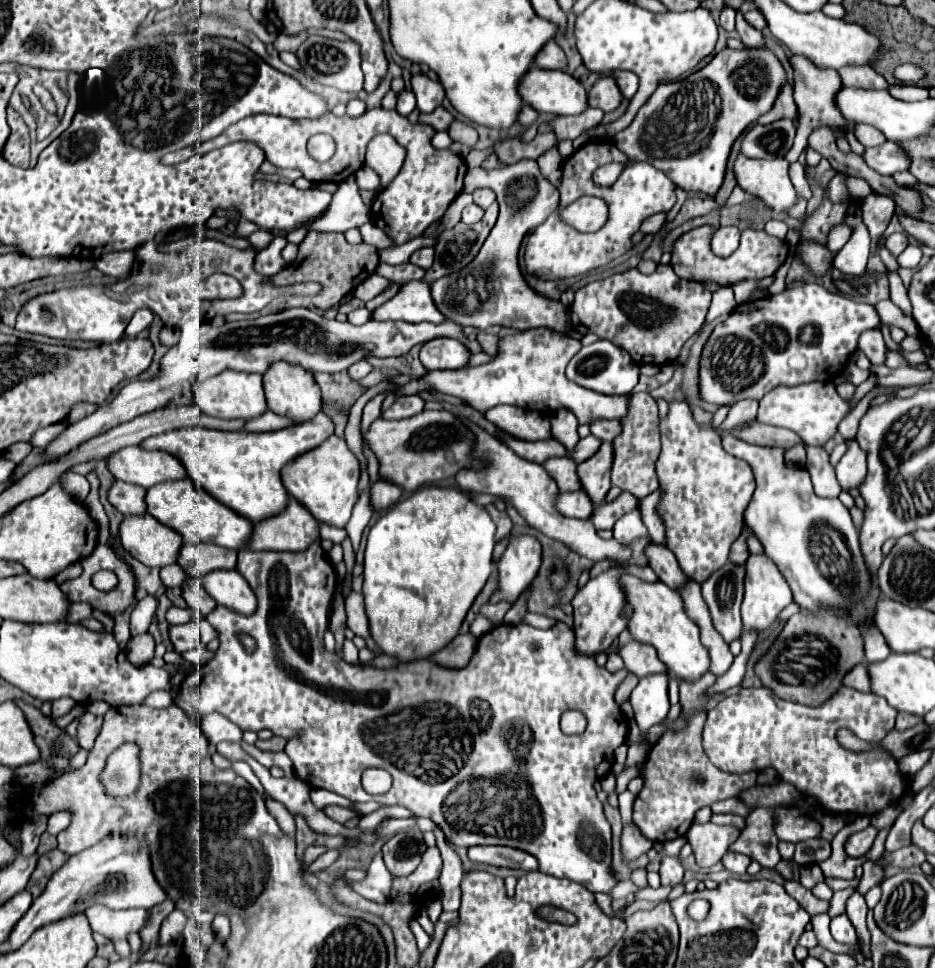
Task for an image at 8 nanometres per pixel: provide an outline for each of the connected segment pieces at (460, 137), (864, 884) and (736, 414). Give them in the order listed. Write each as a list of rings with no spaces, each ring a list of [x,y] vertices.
[[[454,120],[454,124],[450,124],[448,128],[448,134],[454,142],[460,142],[460,144],[466,144],[466,146],[474,146],[476,140],[478,140],[478,134],[476,130],[470,126],[470,124],[464,124],[460,120]]]
[[[865,862],[862,865],[863,875],[860,884],[858,884],[858,890],[862,894],[866,894],[872,886],[878,886],[882,882],[882,876],[884,876],[884,870],[880,866],[876,866],[874,862]]]
[[[754,400],[736,402],[728,412],[728,418],[720,425],[720,430],[730,430],[738,424],[746,424],[746,422],[756,420],[756,410],[758,410],[758,402],[754,402]]]

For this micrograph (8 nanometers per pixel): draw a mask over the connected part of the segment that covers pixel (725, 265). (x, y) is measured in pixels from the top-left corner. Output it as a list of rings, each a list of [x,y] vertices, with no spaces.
[[[700,226],[694,228],[686,234],[682,234],[672,248],[672,260],[670,266],[674,272],[684,278],[684,280],[694,280],[694,282],[714,282],[718,286],[732,286],[740,280],[760,280],[766,276],[772,276],[787,259],[790,247],[785,240],[778,240],[774,236],[768,236],[764,230],[743,230],[740,236],[738,250],[730,254],[728,258],[718,258],[710,250],[710,240],[712,240],[712,226]]]

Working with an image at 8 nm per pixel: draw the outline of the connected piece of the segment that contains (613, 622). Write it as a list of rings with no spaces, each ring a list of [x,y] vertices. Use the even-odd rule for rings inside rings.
[[[612,568],[596,578],[590,578],[584,588],[578,590],[578,594],[572,600],[574,606],[574,648],[578,654],[586,656],[598,656],[598,652],[606,652],[610,644],[618,638],[618,634],[626,628],[626,620],[620,616],[620,610],[626,606],[624,592],[618,582],[618,578],[626,574],[620,568]]]

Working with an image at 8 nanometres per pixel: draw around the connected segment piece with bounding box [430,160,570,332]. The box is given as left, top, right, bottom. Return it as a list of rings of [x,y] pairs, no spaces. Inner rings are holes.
[[[520,160],[512,166],[502,166],[496,170],[468,169],[464,177],[463,192],[472,193],[478,188],[492,188],[496,192],[500,204],[498,222],[494,224],[476,258],[466,268],[444,276],[430,286],[434,304],[448,320],[460,326],[474,326],[480,330],[486,330],[490,326],[504,326],[514,330],[546,326],[556,332],[566,332],[570,324],[568,308],[562,302],[550,300],[532,290],[524,280],[518,264],[520,244],[528,230],[542,224],[546,216],[550,216],[550,212],[558,208],[558,188],[542,176],[536,160]]]

